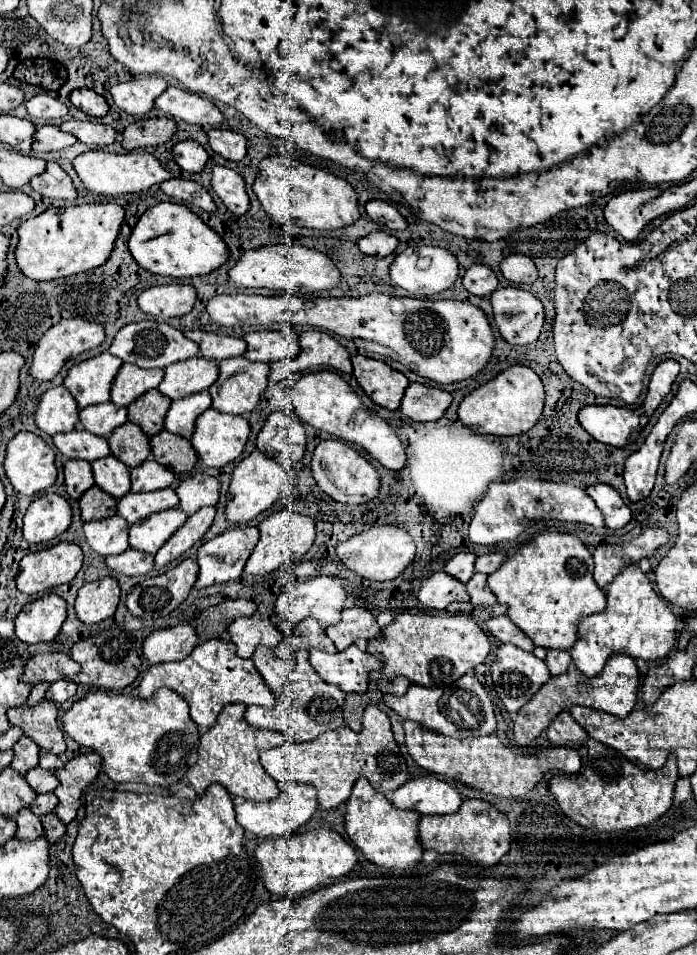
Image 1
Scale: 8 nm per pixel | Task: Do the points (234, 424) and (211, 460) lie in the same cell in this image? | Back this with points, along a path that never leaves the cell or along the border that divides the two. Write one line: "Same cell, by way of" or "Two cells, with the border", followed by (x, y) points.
Same cell, by way of (218, 439)

